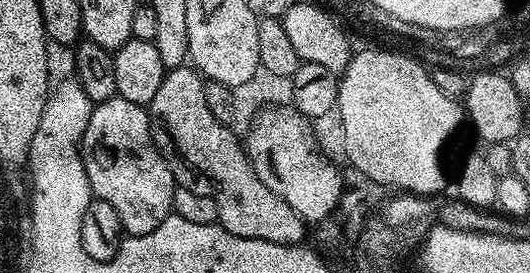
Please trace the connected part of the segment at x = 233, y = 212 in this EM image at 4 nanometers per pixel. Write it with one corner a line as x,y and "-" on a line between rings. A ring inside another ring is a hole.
190,64
179,65
175,69
164,72
161,87
157,87
157,95
153,95
149,106
150,112
161,124
167,128
173,144
179,148
179,153
199,173
204,173
215,184
213,196
217,203
219,220
217,224
225,231
233,235
241,235
245,239
265,239
269,243
281,243
282,245
299,245
302,242
305,222
299,218
276,193
269,191
261,179
251,169
251,161
247,158
247,150
244,142
227,126
217,119
213,119
213,111
209,111
209,103
205,103
205,81
198,69

